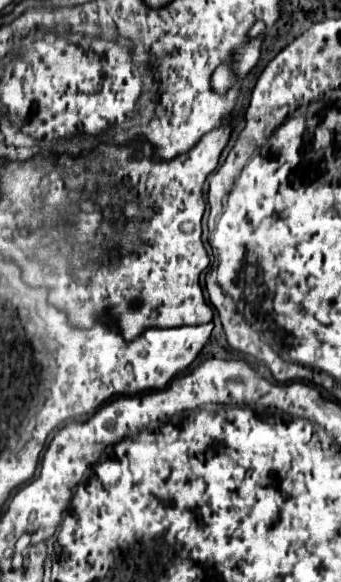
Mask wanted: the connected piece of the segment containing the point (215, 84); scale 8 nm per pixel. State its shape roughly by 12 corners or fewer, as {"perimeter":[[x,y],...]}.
{"perimeter":[[230,64],[216,68],[210,82],[214,92],[226,92],[234,84]]}

